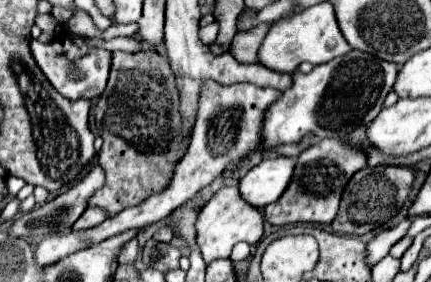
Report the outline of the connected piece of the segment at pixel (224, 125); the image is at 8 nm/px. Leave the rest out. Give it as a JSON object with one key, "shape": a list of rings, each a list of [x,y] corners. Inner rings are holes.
{"shape":[[[235,83],[229,87],[221,85],[207,85],[203,89],[203,101],[199,101],[199,117],[195,123],[195,135],[191,135],[191,145],[187,149],[187,155],[181,159],[181,163],[175,167],[175,175],[169,181],[169,185],[145,199],[141,205],[129,207],[123,213],[105,219],[95,229],[89,229],[85,233],[69,231],[69,233],[53,233],[51,237],[45,237],[37,245],[37,261],[41,265],[51,265],[83,247],[89,247],[93,243],[99,243],[115,233],[123,233],[133,227],[145,227],[151,223],[157,223],[169,213],[179,207],[183,201],[191,199],[201,191],[205,185],[209,185],[215,177],[227,173],[233,165],[237,165],[249,151],[259,149],[259,121],[263,121],[263,113],[271,101],[279,99],[279,91],[273,87],[257,87],[253,83]]]}

